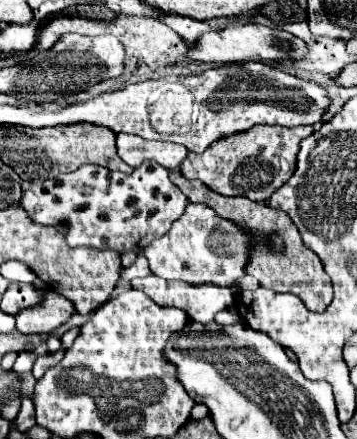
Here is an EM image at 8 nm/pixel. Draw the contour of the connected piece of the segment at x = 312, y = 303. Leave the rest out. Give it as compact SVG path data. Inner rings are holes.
M173 169L169 173L169 177L183 191L183 195L191 203L209 205L217 213L217 217L227 219L227 221L231 221L231 223L235 223L235 225L239 225L239 227L243 227L247 231L247 235L249 235L249 253L251 255L249 255L245 271L249 275L257 277L261 287L267 287L267 289L277 291L277 293L293 293L307 305L309 311L325 311L327 309L327 305L333 299L333 289L331 289L327 277L321 275L323 263L317 257L317 253L311 251L303 243L303 239L299 235L299 229L287 217L287 213L281 213L279 209L271 209L265 203L255 203L255 201L251 201L247 197L223 197L223 195L207 189L197 179L189 181L177 169ZM275 235L283 239L283 247L279 251L273 249L271 237L275 237Z

